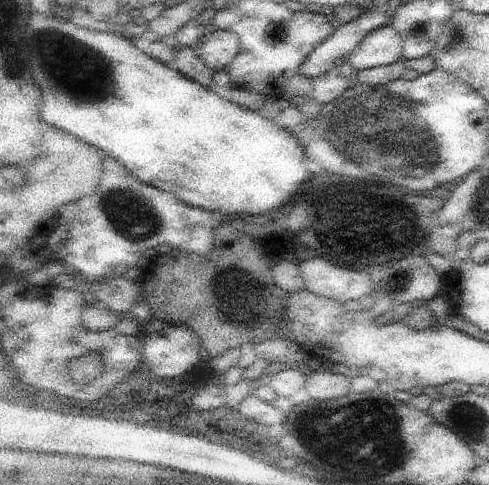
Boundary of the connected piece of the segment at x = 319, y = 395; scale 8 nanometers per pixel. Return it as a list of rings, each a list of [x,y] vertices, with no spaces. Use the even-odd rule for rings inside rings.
[[[318,370],[307,376],[303,395],[316,400],[332,400],[350,391],[352,391],[350,378],[327,370]]]

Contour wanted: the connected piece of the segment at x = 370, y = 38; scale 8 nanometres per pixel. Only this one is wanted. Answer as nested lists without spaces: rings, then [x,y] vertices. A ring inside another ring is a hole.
[[[384,25],[366,35],[352,51],[349,63],[358,71],[386,66],[403,58],[403,40],[391,25]]]

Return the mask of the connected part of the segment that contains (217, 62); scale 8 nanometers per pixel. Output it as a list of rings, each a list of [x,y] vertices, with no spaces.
[[[214,30],[206,42],[201,43],[197,48],[197,55],[200,60],[215,73],[225,69],[236,58],[240,48],[239,38],[236,34]]]

